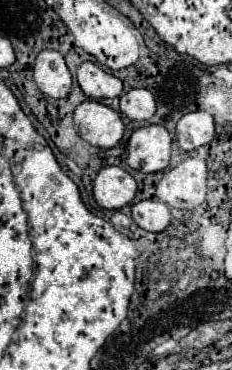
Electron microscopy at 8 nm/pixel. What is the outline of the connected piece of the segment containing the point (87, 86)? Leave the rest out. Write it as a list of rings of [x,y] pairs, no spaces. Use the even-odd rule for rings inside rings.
[[[83,62],[79,66],[77,82],[79,82],[83,94],[93,100],[117,98],[123,94],[123,82],[93,62]]]

